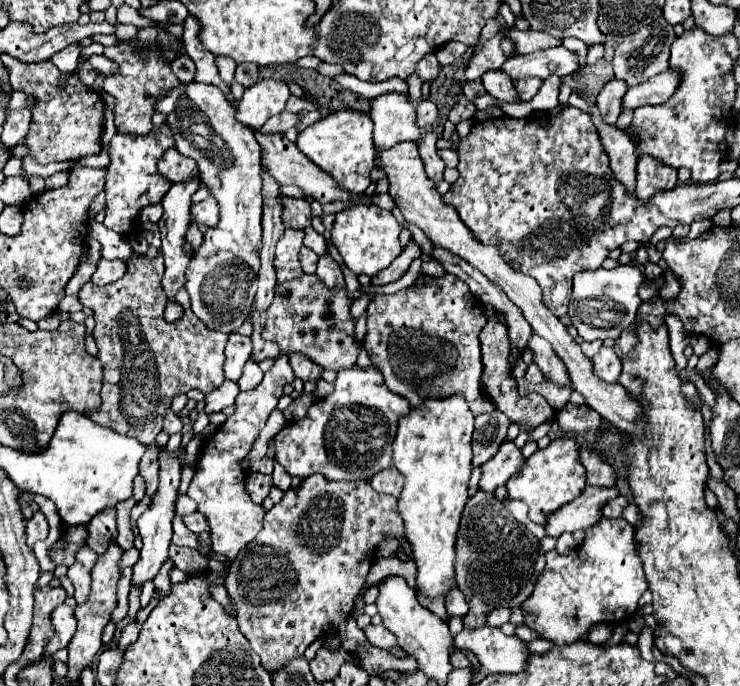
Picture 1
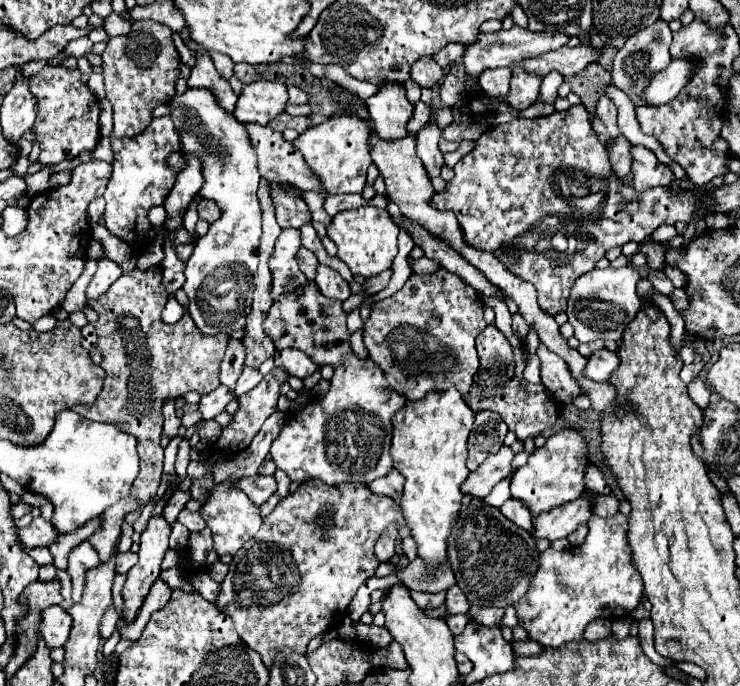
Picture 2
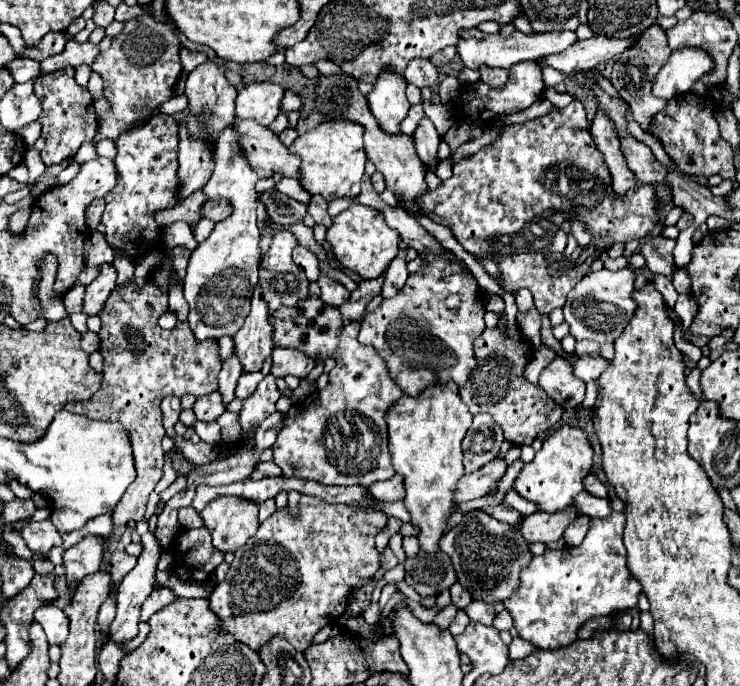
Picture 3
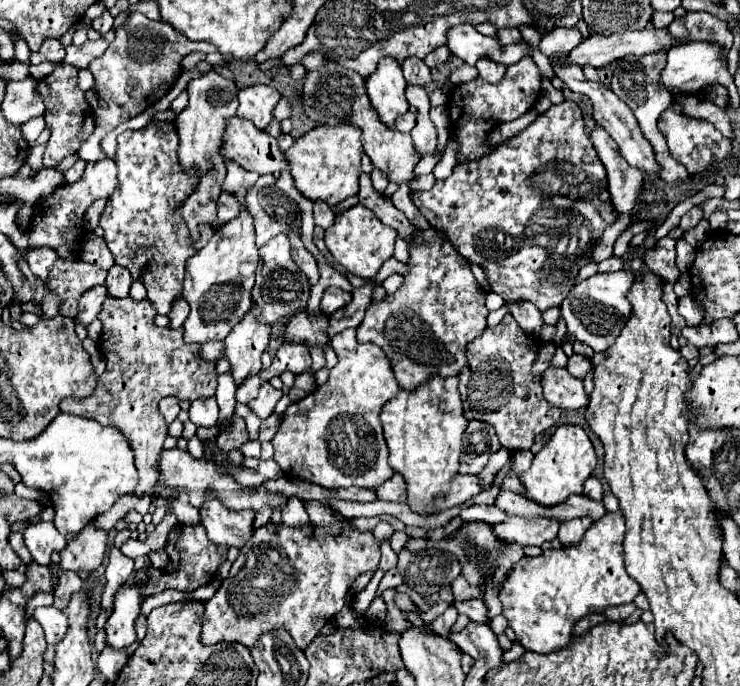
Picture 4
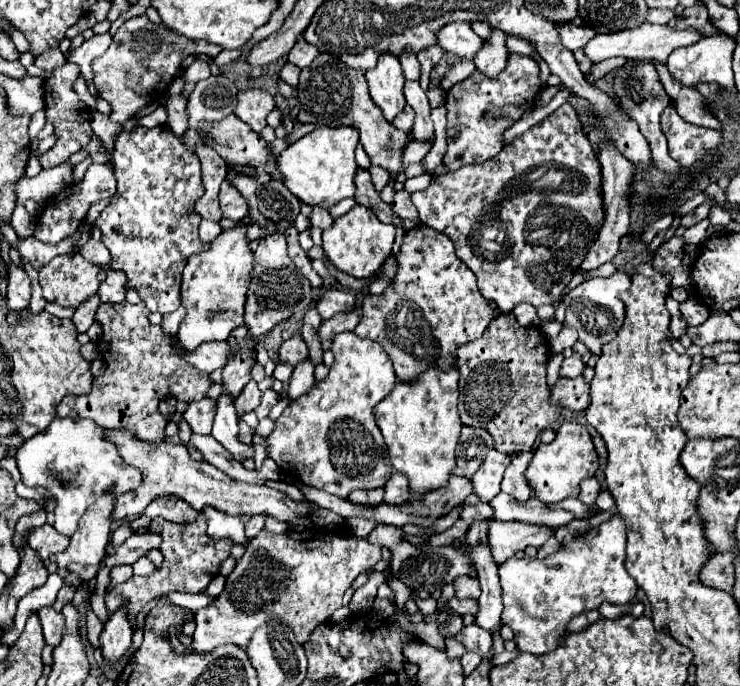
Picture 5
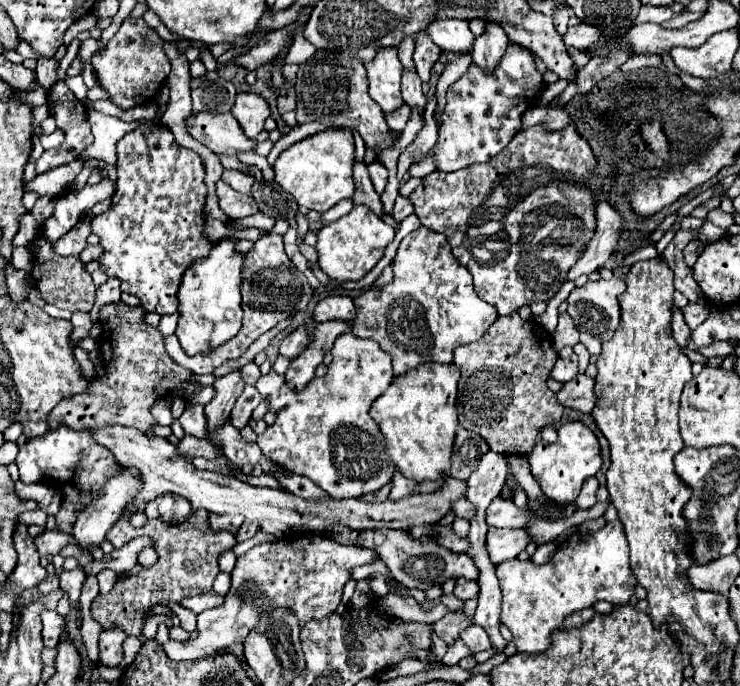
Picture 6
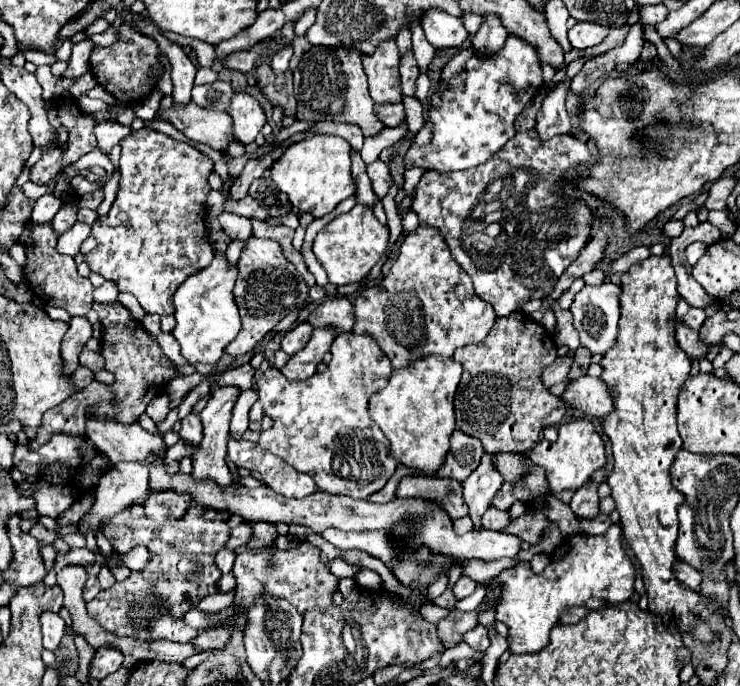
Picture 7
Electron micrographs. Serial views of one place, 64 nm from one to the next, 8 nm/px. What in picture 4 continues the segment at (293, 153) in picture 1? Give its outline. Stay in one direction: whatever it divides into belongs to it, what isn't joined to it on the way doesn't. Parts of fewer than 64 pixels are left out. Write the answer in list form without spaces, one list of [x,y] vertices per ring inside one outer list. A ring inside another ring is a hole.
[[[238,116],[228,120],[228,128],[220,138],[220,154],[258,174],[278,174],[288,168],[284,154],[278,150],[276,138]]]

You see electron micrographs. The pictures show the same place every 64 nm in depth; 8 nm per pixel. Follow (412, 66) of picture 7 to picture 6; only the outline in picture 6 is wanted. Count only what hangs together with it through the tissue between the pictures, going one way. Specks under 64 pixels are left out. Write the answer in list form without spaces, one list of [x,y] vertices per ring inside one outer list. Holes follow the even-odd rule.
[[[404,68],[402,72],[402,98],[410,106],[426,106],[426,98],[422,94],[422,80],[414,68]]]

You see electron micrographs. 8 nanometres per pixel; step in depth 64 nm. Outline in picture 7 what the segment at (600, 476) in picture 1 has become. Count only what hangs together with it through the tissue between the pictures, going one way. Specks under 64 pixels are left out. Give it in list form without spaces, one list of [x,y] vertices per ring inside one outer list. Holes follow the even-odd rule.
[[[586,484],[584,488],[580,488],[580,492],[576,492],[572,496],[572,502],[570,502],[570,508],[572,512],[578,516],[578,518],[596,518],[600,514],[600,508],[598,508],[598,494],[596,494],[596,488],[598,484]]]

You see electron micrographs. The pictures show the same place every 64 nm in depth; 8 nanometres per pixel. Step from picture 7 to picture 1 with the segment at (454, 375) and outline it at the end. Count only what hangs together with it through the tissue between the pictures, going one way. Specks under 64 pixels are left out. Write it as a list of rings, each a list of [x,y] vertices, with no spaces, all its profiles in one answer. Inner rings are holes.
[[[446,396],[446,400],[428,398],[422,406],[410,406],[410,412],[398,420],[398,432],[392,444],[394,466],[406,476],[404,490],[398,500],[398,510],[406,526],[406,540],[412,544],[412,556],[418,564],[418,590],[424,596],[448,594],[456,586],[454,580],[454,542],[456,530],[460,526],[460,514],[468,500],[468,480],[472,474],[472,430],[474,416],[464,400],[464,396]]]

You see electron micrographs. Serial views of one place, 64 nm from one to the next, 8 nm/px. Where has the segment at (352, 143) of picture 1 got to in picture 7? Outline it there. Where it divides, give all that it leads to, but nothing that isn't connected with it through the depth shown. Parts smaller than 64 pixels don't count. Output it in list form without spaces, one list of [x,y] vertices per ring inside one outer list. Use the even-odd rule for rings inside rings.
[[[316,134],[292,144],[270,168],[270,178],[288,196],[288,202],[298,214],[310,212],[314,218],[330,214],[342,200],[356,192],[350,174],[350,144],[344,138]]]

